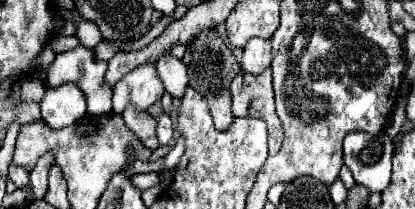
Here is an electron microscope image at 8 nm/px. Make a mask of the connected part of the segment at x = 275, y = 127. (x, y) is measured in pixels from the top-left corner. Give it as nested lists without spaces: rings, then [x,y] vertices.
[[[270,69],[262,71],[260,75],[236,75],[230,91],[232,111],[236,117],[260,117],[268,123],[269,154],[275,155],[282,146],[284,133],[274,107]]]

